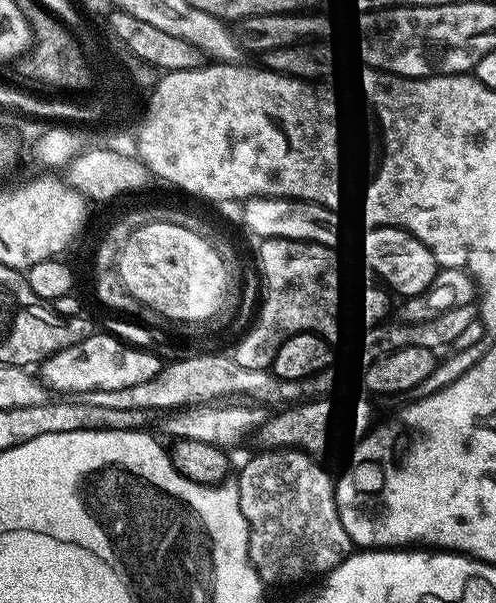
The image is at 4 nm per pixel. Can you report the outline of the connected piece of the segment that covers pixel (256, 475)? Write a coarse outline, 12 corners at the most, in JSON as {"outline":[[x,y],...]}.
{"outline":[[296,448],[235,478],[262,586],[354,552],[334,478]]}

